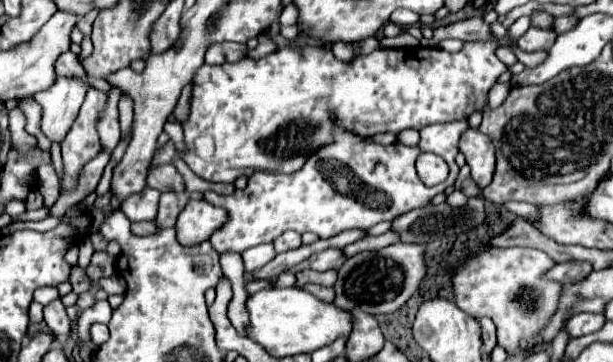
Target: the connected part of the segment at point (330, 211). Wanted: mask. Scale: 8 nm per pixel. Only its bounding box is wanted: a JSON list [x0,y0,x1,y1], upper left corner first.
[204,120,468,254]

